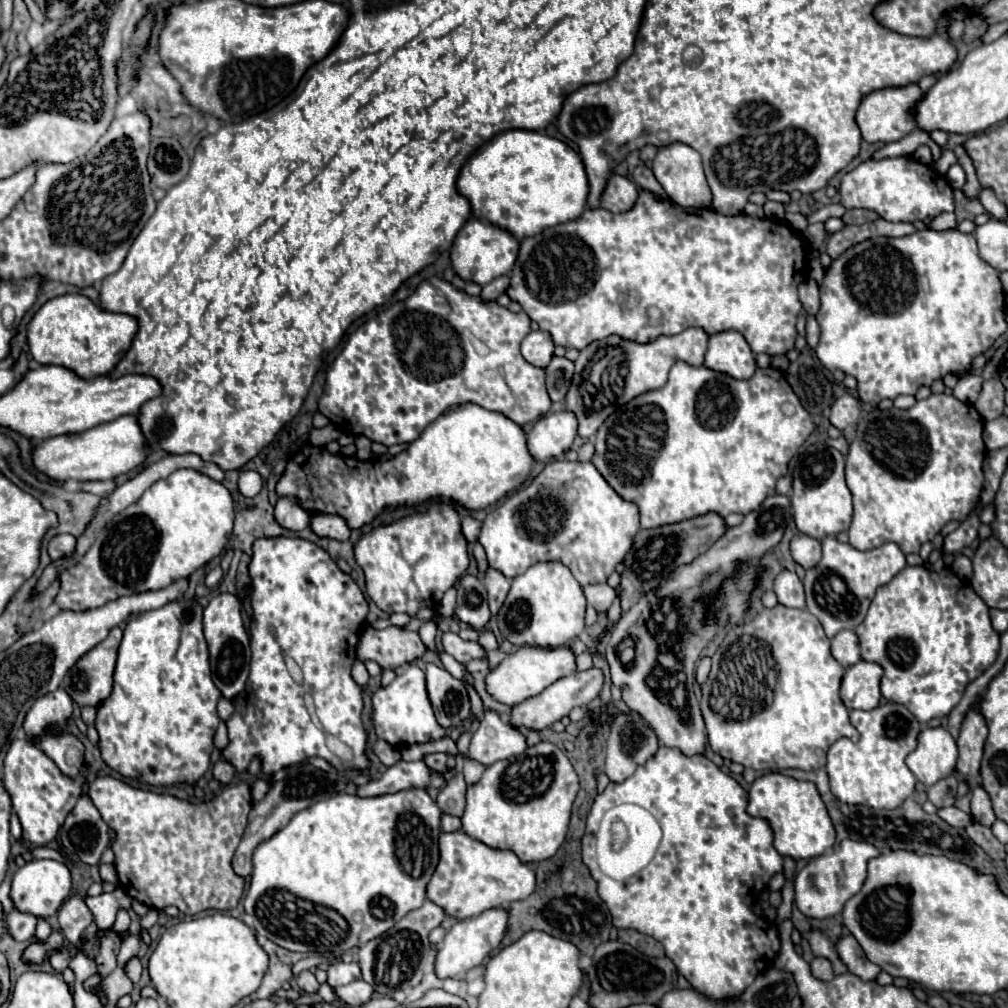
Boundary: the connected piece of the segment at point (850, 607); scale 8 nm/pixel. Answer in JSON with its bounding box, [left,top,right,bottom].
[806,538,906,638]

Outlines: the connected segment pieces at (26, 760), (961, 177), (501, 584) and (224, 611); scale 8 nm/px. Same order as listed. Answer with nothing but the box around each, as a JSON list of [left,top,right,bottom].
[[4,738,88,846],[946,163,966,189],[484,568,510,616],[204,592,250,698]]

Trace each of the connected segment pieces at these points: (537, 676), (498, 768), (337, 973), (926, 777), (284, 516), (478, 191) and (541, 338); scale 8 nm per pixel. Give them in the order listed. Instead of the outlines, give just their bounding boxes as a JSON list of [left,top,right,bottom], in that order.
[[486,646,576,706],[462,742,578,862],[328,962,360,988],[906,728,956,786],[274,496,312,532],[458,130,590,240],[522,330,554,368]]

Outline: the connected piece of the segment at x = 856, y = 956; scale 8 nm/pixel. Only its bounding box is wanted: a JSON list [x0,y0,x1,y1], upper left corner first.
[834,934,880,982]

